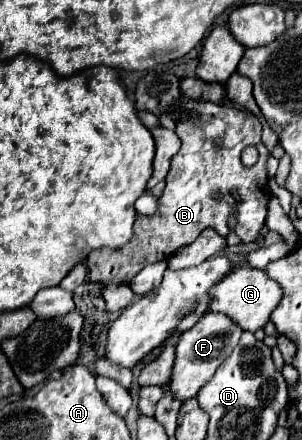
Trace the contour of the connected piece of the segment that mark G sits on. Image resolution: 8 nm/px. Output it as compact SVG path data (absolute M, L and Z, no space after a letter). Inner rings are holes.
M236 267L222 281L218 281L210 289L210 305L208 311L212 313L224 313L230 317L240 329L244 331L258 331L268 321L270 313L280 301L280 287L266 277L264 271L252 269L252 267Z

